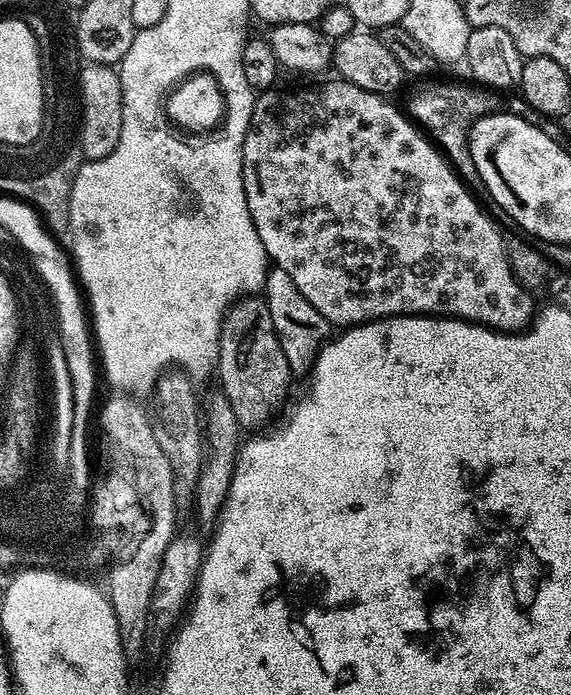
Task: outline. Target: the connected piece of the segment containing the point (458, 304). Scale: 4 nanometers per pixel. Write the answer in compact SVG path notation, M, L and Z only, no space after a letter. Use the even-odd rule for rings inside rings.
M341 78L328 80L317 88L306 89L304 96L297 100L292 92L276 91L259 93L253 103L253 114L249 129L246 130L242 154L246 202L269 261L290 274L306 301L328 320L329 325L355 326L370 324L373 320L387 320L389 316L425 315L467 320L470 324L482 324L485 328L511 333L517 327L516 300L526 296L526 289L512 273L509 253L504 253L503 234L496 229L495 222L480 209L481 201L469 191L444 152L404 112L400 113L387 95L363 89L352 81Z

